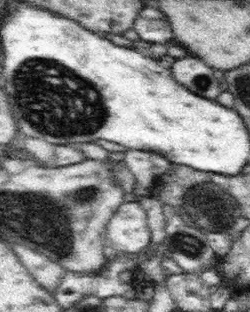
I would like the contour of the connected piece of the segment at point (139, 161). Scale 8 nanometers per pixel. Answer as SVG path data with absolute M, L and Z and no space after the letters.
M127 149L120 156L138 182L132 188L132 194L137 197L146 195L145 190L154 186L157 177L170 170L171 162L156 153Z

